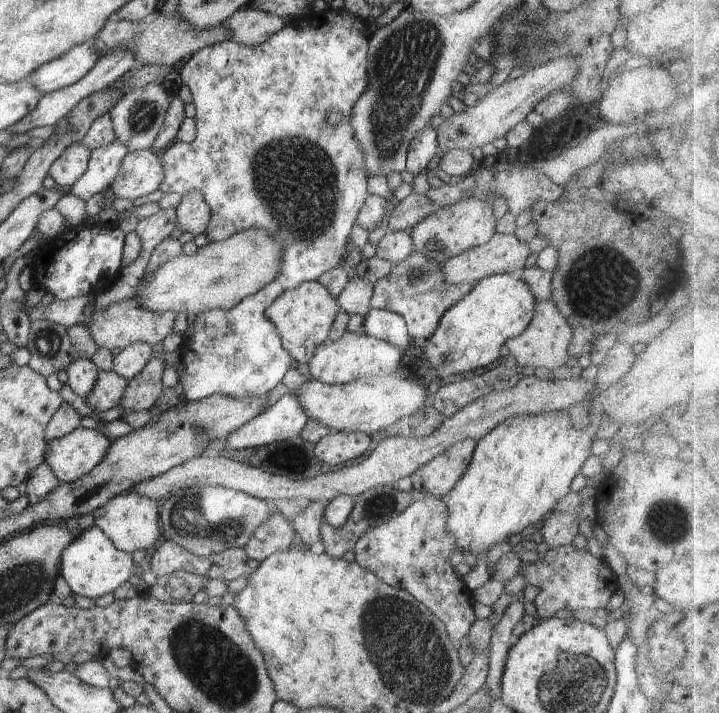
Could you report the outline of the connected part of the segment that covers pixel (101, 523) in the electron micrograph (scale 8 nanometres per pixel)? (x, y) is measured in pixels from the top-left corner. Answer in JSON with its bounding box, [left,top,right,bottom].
[94,491,160,554]

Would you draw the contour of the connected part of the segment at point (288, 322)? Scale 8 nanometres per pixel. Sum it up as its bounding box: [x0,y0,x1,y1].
[265,281,340,364]

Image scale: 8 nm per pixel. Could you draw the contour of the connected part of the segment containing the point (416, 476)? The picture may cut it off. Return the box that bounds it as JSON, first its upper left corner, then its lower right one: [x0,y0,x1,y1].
[410,438,477,499]

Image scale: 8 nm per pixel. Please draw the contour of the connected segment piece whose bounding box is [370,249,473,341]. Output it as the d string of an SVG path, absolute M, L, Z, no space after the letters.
M416 249L404 260L393 264L388 276L373 282L373 285L371 308L399 314L406 321L410 338L426 341L436 330L446 310L462 300L473 287L470 283L448 284L436 261Z

